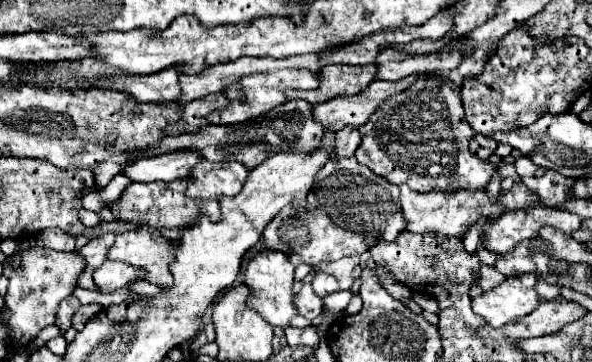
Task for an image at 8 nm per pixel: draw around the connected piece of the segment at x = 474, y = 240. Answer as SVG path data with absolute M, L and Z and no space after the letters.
M487 218L479 219L474 225L472 225L469 231L463 238L463 245L467 252L475 252L481 243L481 235Z

